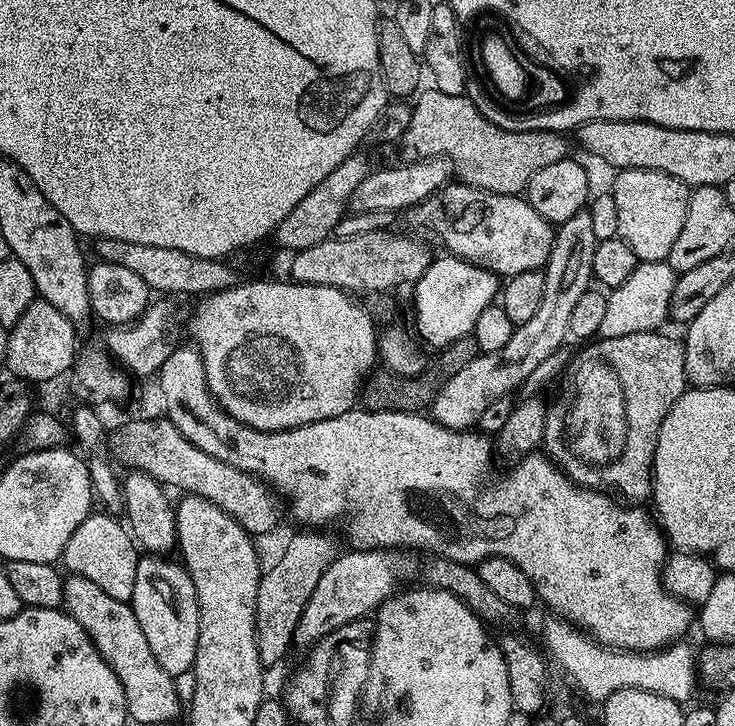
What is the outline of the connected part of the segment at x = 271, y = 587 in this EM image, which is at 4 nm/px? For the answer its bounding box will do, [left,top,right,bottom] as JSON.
[256,530,338,666]

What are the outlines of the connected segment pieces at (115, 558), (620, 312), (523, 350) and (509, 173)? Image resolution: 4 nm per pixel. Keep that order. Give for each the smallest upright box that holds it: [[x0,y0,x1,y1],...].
[[62,515,140,601],[599,261,677,338],[431,210,597,432],[402,90,570,196]]

